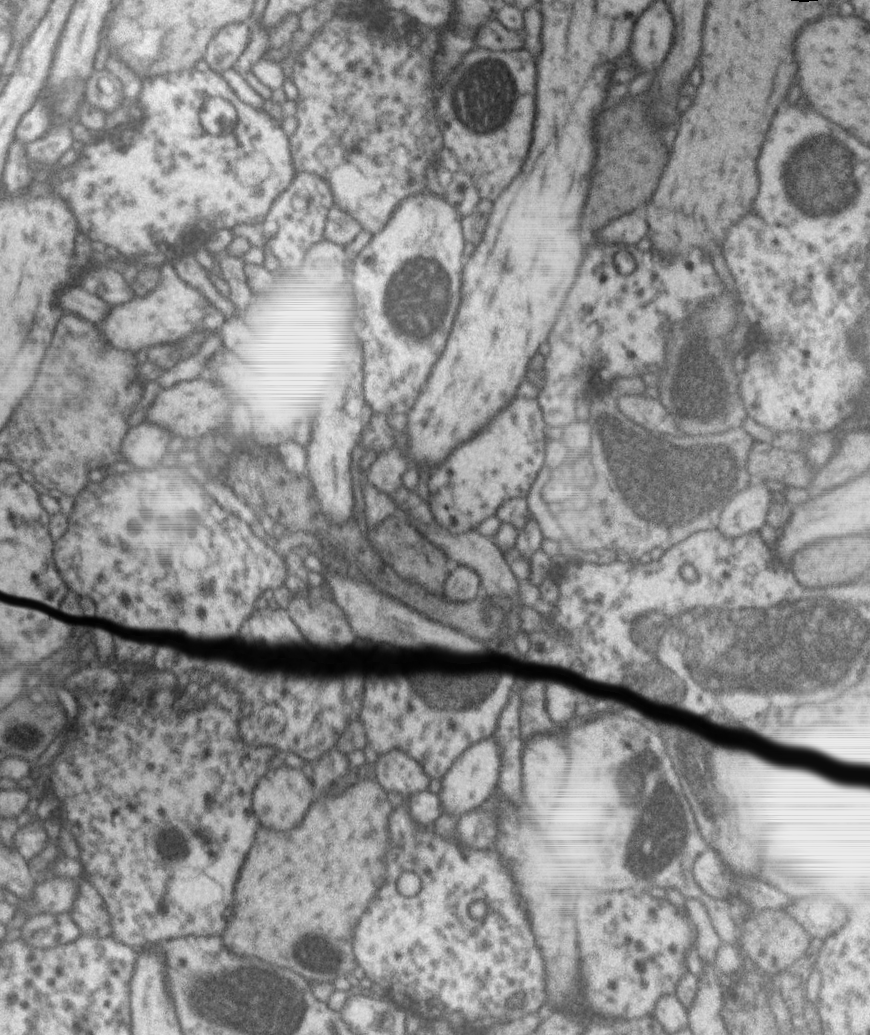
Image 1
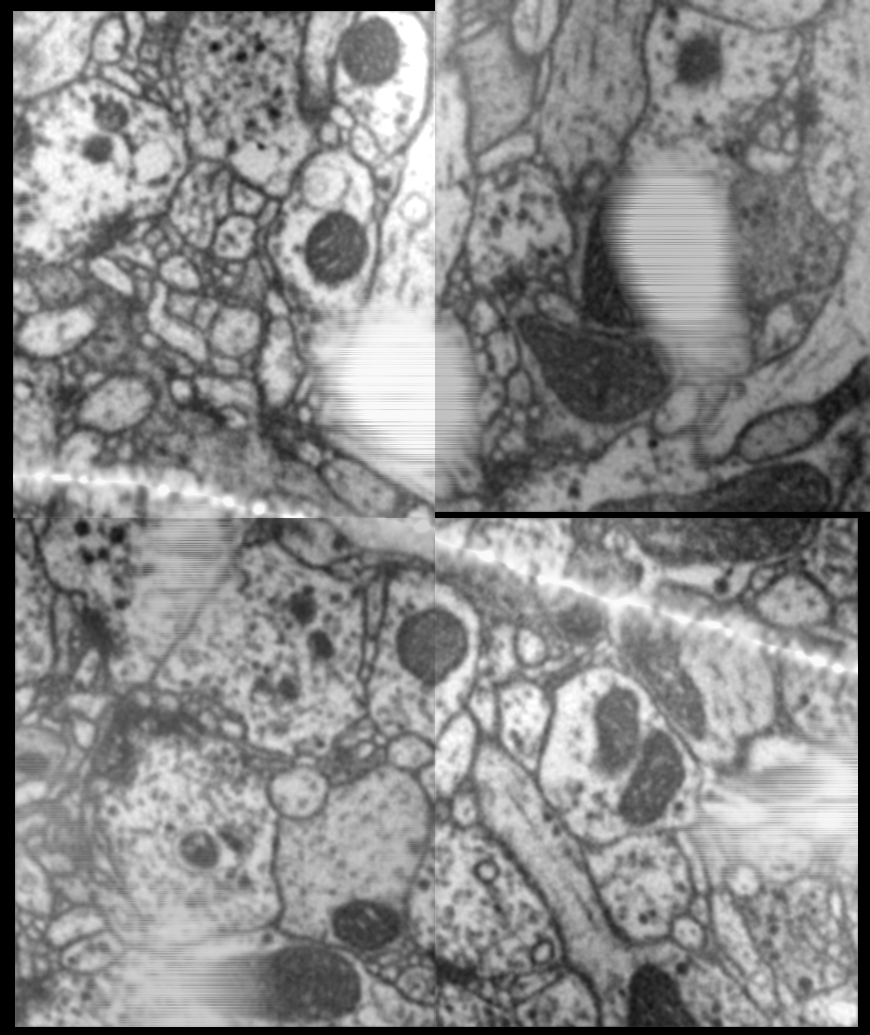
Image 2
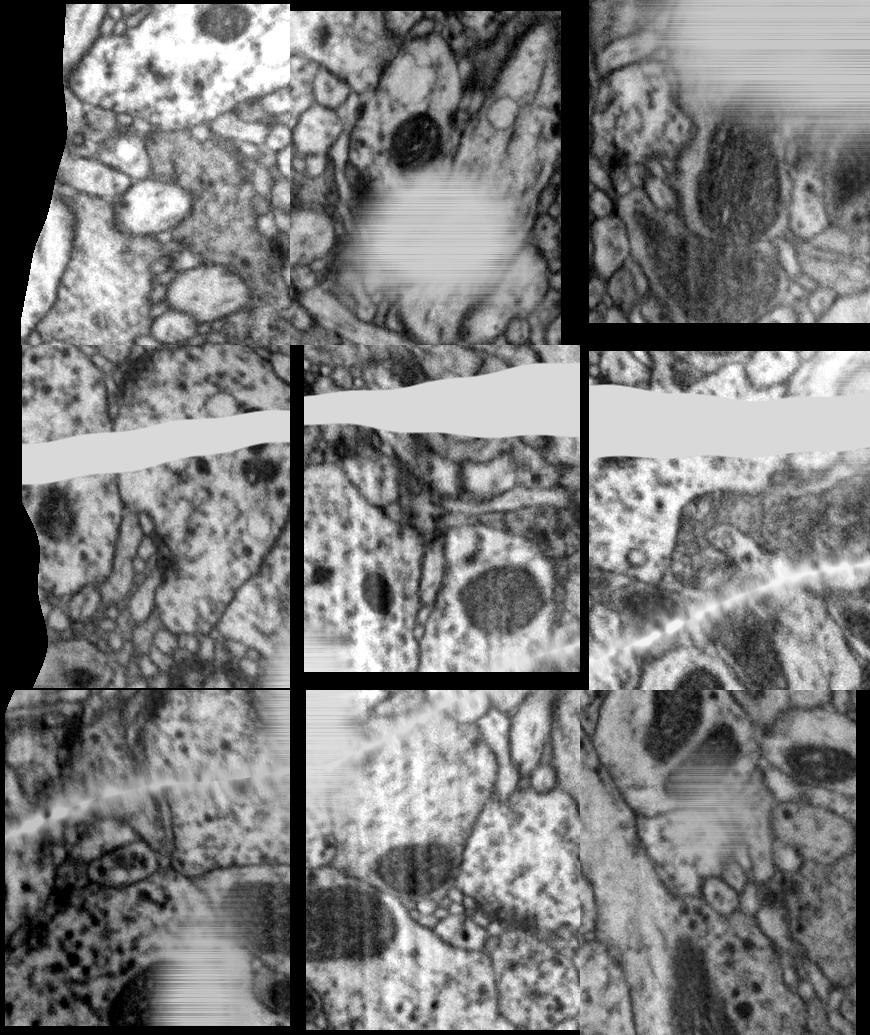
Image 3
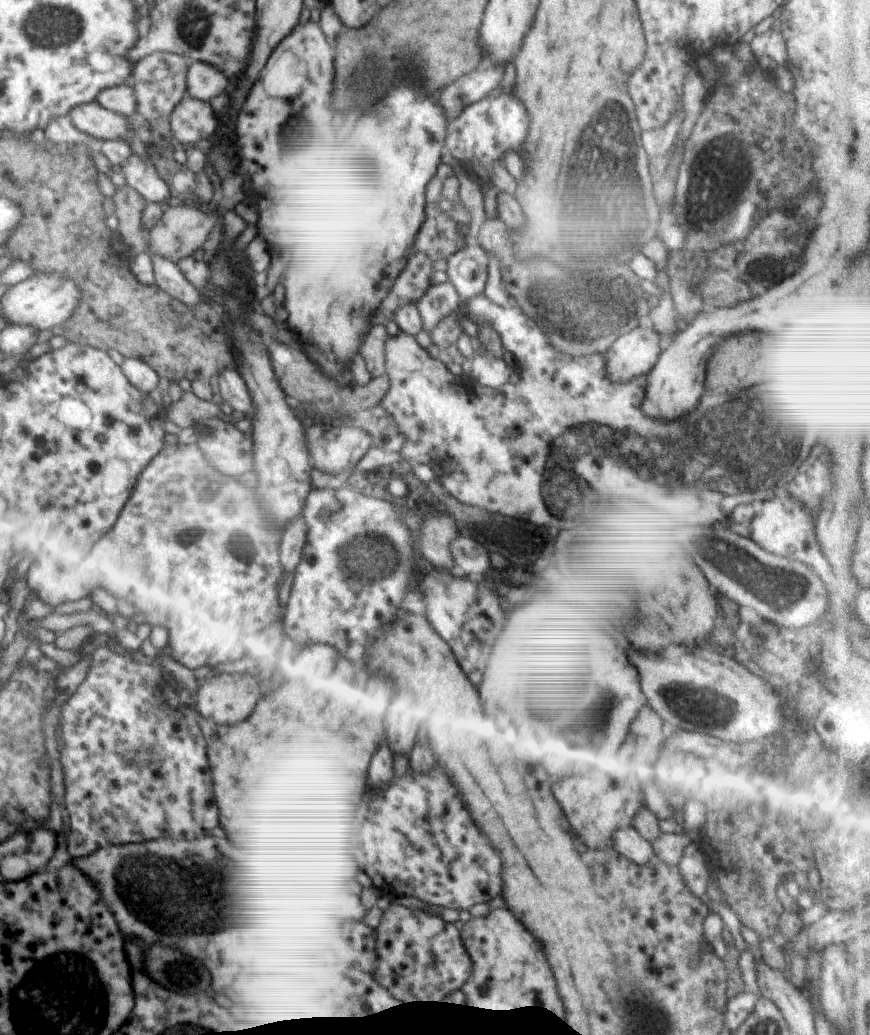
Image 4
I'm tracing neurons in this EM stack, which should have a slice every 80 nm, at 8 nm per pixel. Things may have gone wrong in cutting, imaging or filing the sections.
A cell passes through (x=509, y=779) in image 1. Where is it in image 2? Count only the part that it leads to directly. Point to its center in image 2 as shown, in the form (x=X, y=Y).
(x=483, y=704)

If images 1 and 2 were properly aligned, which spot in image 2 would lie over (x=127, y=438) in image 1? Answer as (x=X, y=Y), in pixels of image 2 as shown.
(x=71, y=438)

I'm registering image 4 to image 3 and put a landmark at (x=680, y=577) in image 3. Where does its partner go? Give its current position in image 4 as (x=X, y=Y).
(x=549, y=509)

